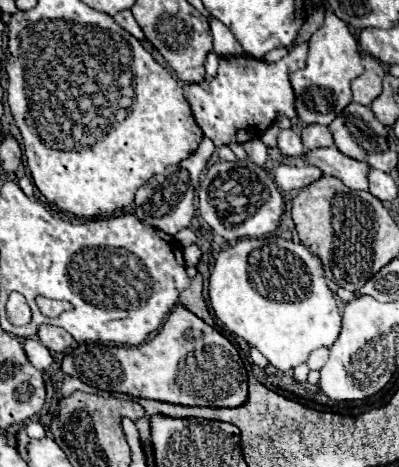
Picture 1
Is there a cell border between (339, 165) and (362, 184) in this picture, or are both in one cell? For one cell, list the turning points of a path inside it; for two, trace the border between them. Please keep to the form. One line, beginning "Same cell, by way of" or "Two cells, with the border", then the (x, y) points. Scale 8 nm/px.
Same cell, by way of (351, 173)

